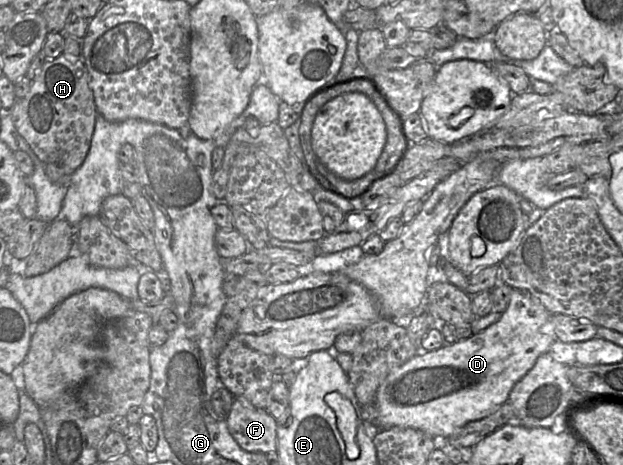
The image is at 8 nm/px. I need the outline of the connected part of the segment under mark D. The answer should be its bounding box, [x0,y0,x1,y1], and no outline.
[375,289,557,438]

